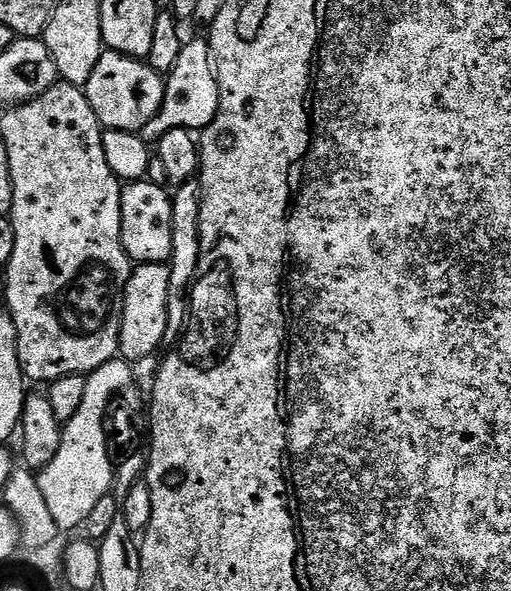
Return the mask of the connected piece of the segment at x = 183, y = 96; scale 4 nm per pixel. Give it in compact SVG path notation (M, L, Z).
M188 41L182 45L178 61L166 74L162 107L156 112L154 119L146 123L142 136L145 141L156 143L162 135L166 135L166 131L203 131L216 117L219 102L220 88L209 42Z

